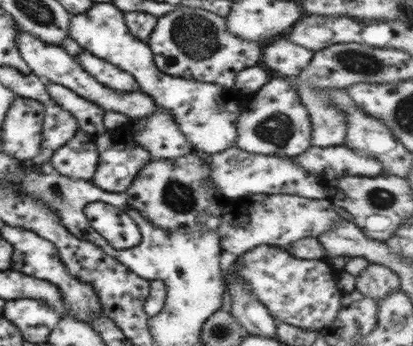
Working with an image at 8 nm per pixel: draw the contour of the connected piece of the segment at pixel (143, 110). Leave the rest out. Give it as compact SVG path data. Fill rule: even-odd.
M17 26L17 46L19 46L19 52L26 62L26 68L29 72L42 77L44 80L69 88L79 96L94 102L106 112L120 112L131 119L140 119L155 111L164 110L155 104L155 100L151 96L147 96L140 90L126 93L105 87L95 77L86 73L83 67L63 47L43 42L19 26Z

